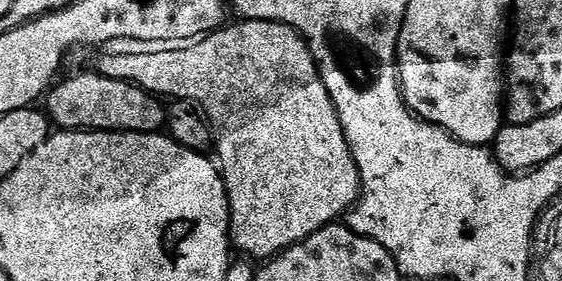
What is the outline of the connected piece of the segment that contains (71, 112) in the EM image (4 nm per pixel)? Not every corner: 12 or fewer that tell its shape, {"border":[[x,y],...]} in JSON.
{"border":[[99,72],[57,81],[60,130],[155,134],[157,95]]}

